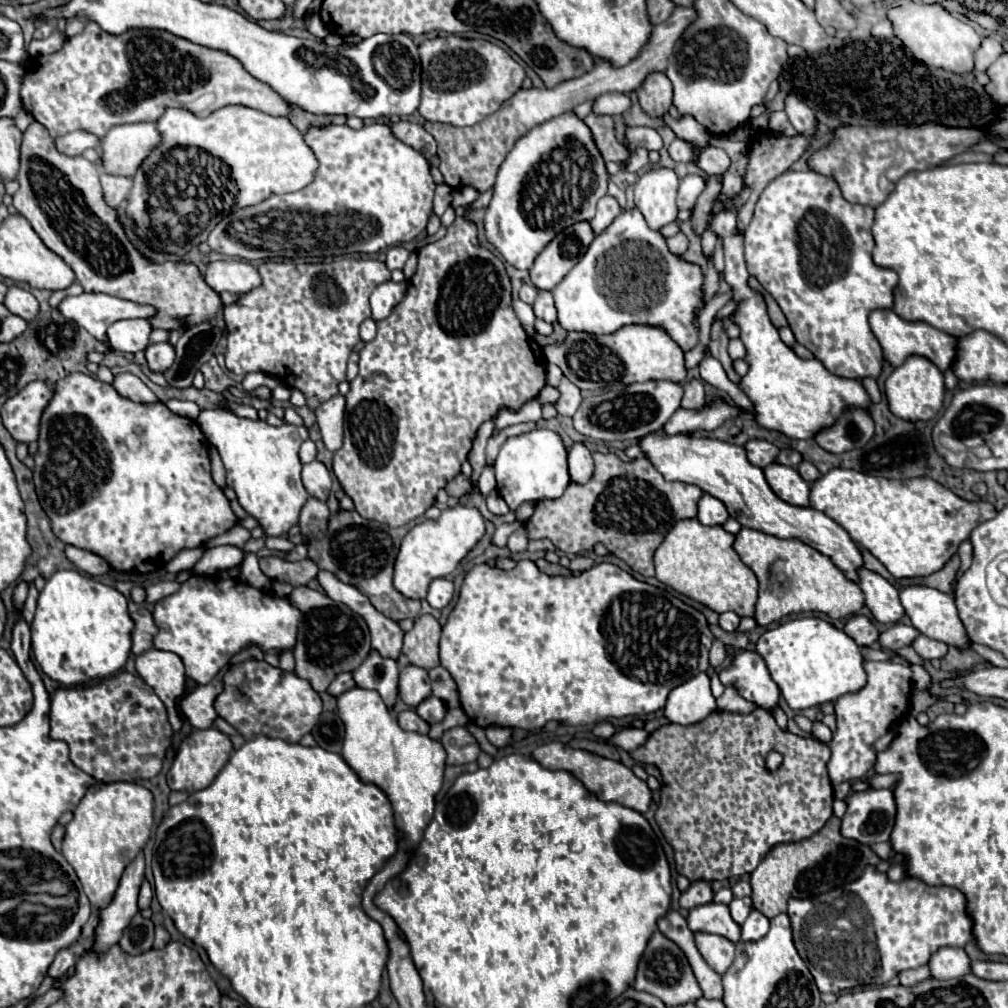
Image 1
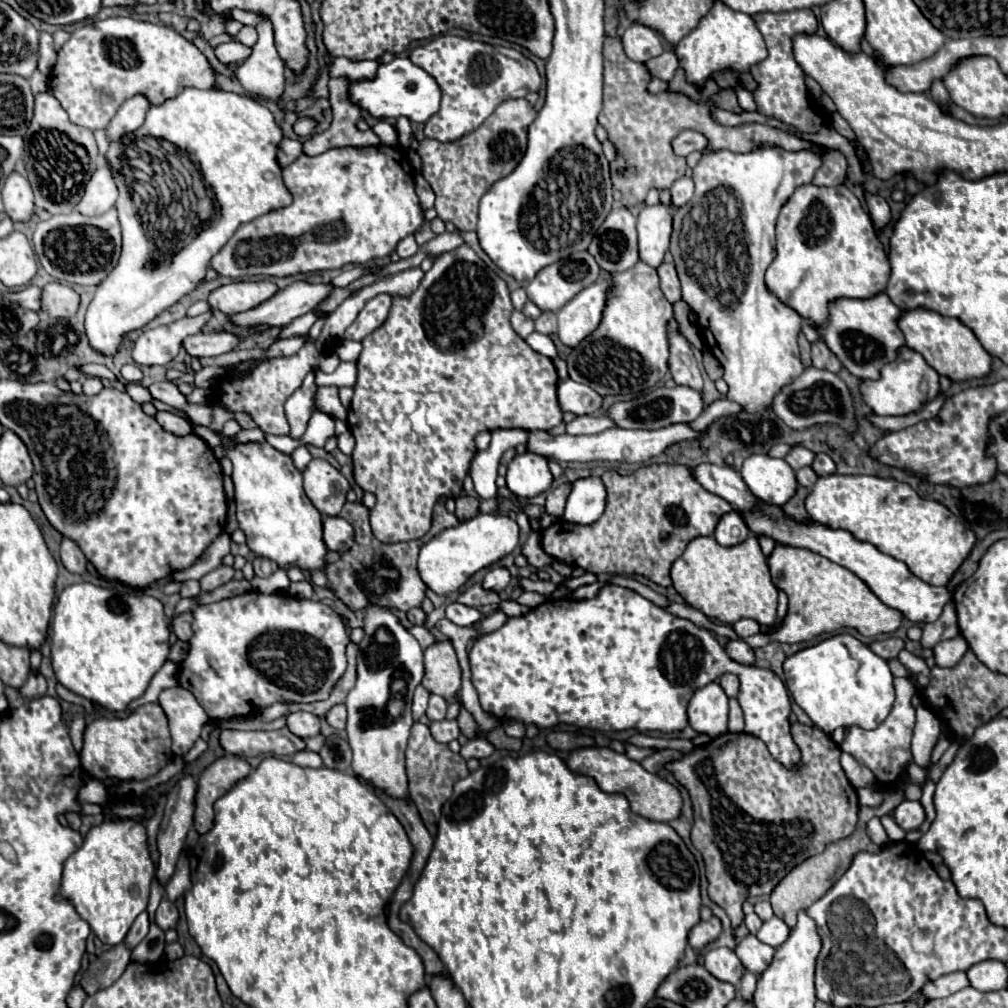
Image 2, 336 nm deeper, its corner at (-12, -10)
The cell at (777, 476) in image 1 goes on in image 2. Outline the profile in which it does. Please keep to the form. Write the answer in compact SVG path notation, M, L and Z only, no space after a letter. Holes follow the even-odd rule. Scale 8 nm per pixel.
M751 454L741 466L747 488L763 502L783 506L797 490L795 472L785 460L767 454Z

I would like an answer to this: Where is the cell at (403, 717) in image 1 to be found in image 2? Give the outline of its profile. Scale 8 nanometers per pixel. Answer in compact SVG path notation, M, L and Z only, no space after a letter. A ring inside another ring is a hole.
M439 720L439 722L431 722L431 734L437 742L443 742L443 744L449 744L451 740L459 738L459 726L457 726L457 720Z

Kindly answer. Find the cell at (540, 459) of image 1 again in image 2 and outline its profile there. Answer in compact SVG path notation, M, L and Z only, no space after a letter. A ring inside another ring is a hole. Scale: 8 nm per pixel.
M531 452L515 456L507 466L505 478L509 490L521 498L533 498L545 492L553 482L553 476L547 468L547 458Z

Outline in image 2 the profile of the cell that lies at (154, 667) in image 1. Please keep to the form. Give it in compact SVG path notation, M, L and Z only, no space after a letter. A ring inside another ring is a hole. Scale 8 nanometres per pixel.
M181 686L163 690L159 696L159 704L169 720L173 754L187 754L197 742L201 728L209 720L209 716L199 706L195 696L189 690L183 690Z

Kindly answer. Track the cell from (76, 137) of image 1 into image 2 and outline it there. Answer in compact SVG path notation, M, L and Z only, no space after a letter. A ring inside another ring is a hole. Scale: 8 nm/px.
M135 94L127 102L123 102L123 106L113 116L113 120L107 128L107 140L117 142L123 138L123 134L135 132L143 124L149 106L151 106L151 102L147 102L147 98L143 98L143 94Z

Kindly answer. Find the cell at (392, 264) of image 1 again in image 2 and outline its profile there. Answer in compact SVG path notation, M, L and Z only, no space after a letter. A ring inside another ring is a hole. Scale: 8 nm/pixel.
M409 234L407 238L403 238L399 244L397 244L397 254L399 254L399 258L411 258L415 252L417 252L417 242L415 242L415 238Z

